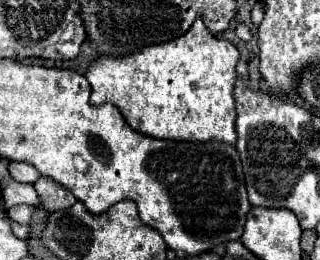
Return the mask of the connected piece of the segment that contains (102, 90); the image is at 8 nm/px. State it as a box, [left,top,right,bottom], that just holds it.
[86,18,238,144]

